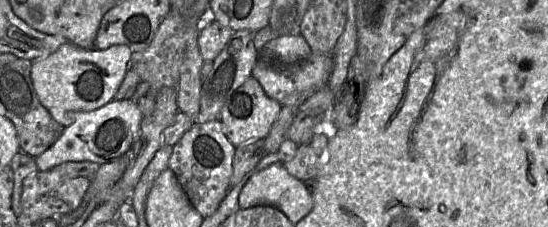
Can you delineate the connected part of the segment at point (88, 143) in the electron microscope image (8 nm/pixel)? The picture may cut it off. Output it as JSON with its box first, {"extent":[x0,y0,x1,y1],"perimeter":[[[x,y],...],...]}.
{"extent":[35,99,143,171],"perimeter":[[[131,99],[112,100],[93,111],[68,111],[72,123],[65,127],[58,140],[35,158],[39,171],[49,171],[68,161],[90,161],[99,165],[123,156],[141,134],[143,119],[139,107]]]}

